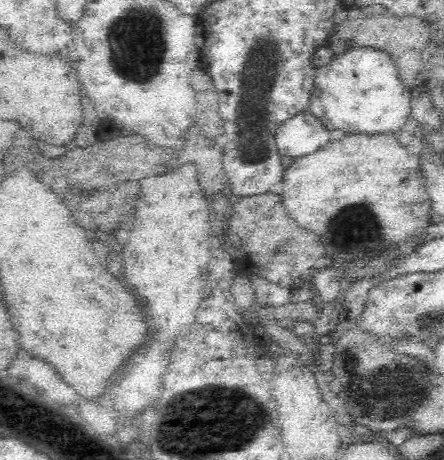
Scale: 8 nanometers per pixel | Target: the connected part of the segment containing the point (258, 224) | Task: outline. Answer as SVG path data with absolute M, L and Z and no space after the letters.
M270 192L235 199L227 233L231 233L233 248L243 247L243 253L257 265L258 272L283 289L290 289L293 284L298 286L326 255L319 238L299 226L286 213L280 195Z

